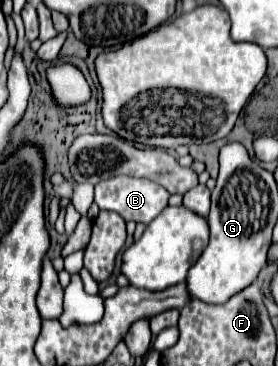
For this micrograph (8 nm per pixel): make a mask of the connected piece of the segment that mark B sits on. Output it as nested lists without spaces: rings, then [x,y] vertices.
[[[112,177],[94,187],[94,203],[100,209],[118,213],[124,221],[148,225],[166,205],[168,191],[146,179]]]

